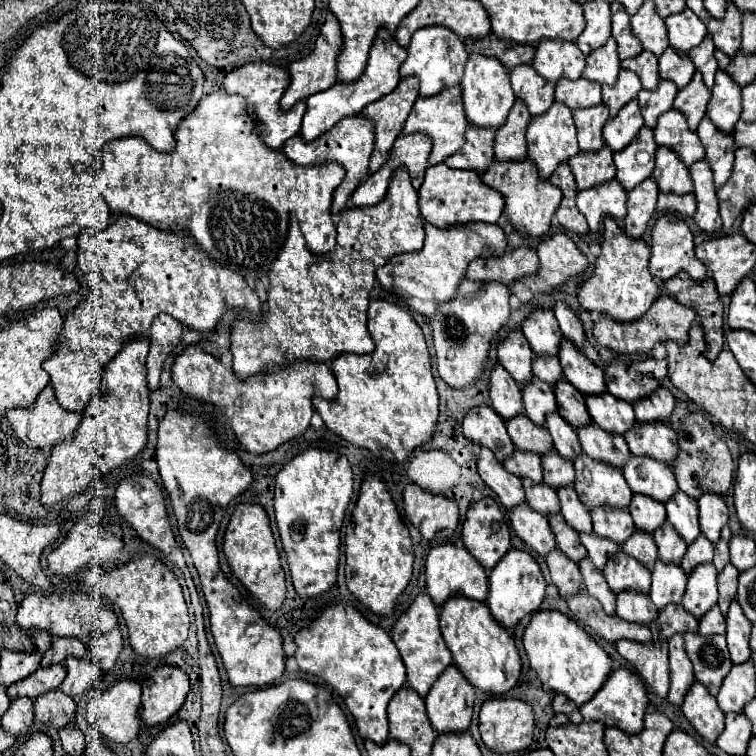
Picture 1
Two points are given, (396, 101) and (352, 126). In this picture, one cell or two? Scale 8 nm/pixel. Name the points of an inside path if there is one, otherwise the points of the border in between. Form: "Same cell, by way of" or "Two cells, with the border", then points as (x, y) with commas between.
Two cells, with the border (361, 114), (364, 115), (364, 117), (367, 117), (369, 120), (372, 120), (375, 125), (374, 152), (372, 153), (369, 162), (369, 170), (371, 174)

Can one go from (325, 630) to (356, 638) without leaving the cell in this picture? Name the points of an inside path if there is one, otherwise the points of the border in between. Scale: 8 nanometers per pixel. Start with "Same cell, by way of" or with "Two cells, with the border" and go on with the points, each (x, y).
Same cell, by way of (340, 631)

